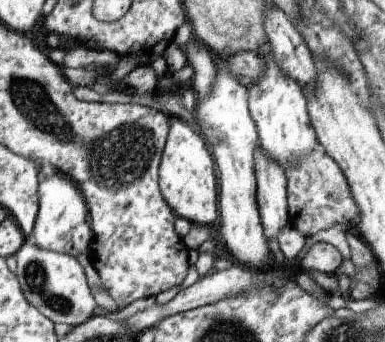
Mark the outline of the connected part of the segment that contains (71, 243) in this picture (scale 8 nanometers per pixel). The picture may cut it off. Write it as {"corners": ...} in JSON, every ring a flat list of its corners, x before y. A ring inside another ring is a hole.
{"corners":[[55,172,39,183,38,198,39,211,29,238,32,243,38,248,73,257,88,250,92,235,89,210,77,184,64,174]]}

